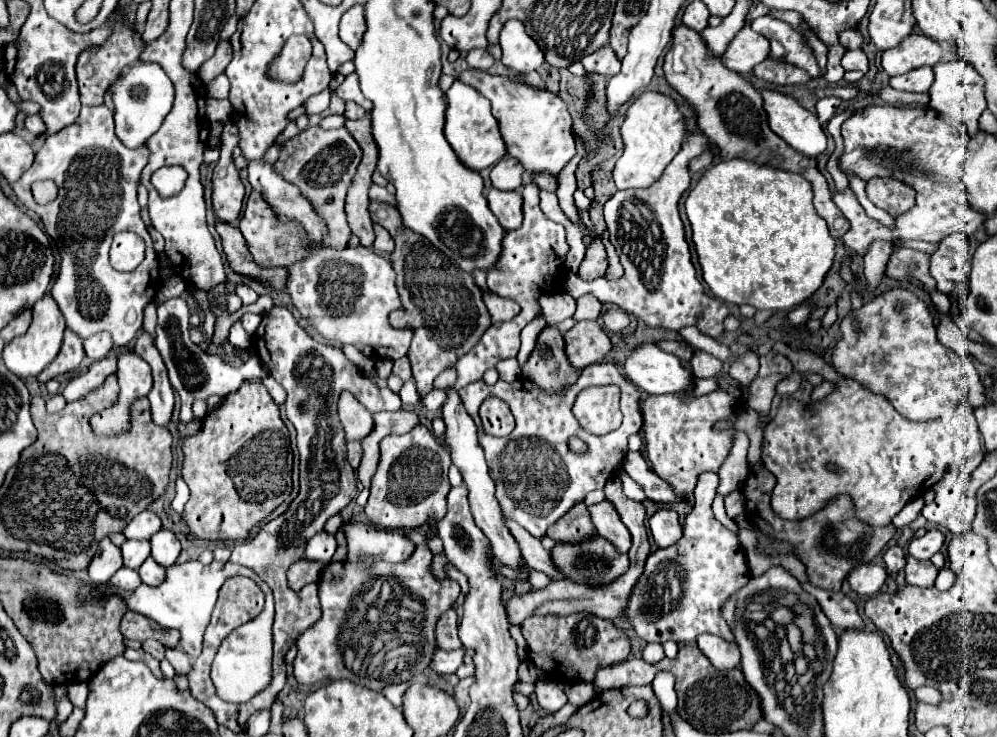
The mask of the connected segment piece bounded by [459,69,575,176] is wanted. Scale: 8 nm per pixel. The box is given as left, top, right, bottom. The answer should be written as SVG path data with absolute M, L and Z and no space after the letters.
M467 69L459 79L471 84L481 96L491 102L493 116L499 122L503 140L511 156L515 156L527 172L549 170L557 176L557 172L569 162L575 154L575 140L571 134L571 114L567 112L565 102L549 90L517 84L509 78L491 76L486 71Z

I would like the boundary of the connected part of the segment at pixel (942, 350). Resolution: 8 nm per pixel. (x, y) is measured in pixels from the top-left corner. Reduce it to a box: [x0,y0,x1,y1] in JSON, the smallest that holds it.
[831,286,981,422]

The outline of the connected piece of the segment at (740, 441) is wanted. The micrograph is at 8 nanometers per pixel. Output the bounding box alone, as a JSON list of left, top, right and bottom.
[719,432,749,496]

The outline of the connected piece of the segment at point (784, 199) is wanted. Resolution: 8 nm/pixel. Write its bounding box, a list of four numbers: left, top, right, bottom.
[685,158,835,310]

